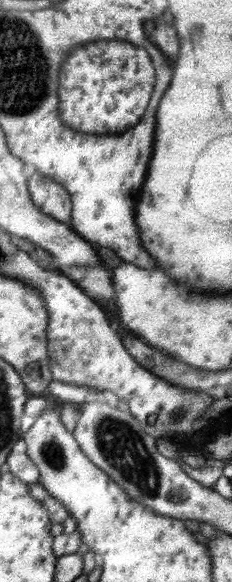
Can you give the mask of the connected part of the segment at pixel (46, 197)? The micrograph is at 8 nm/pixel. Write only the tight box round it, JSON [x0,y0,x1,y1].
[28,172,72,224]

